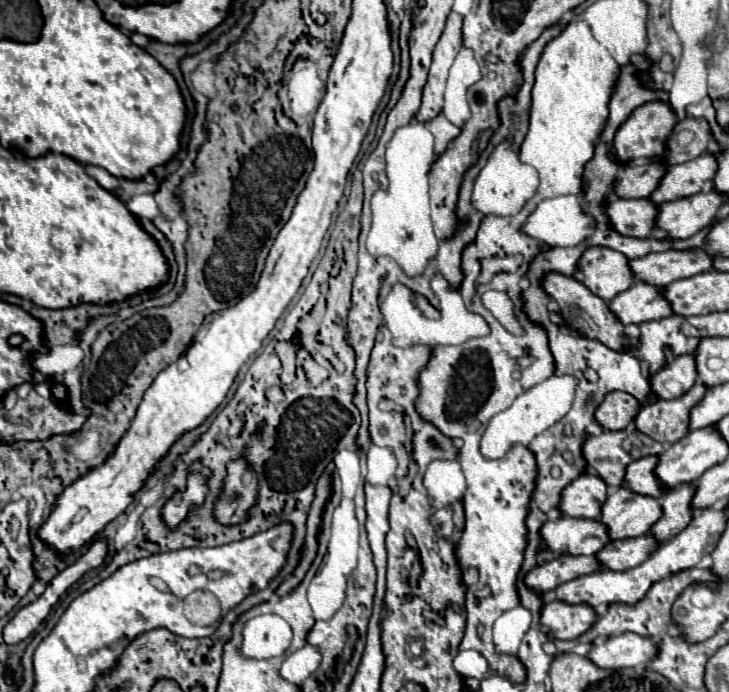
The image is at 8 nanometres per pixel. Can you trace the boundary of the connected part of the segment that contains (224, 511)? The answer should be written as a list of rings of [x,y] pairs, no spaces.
[[[244,458],[228,464],[228,476],[220,500],[214,504],[214,516],[222,524],[238,524],[246,520],[248,508],[256,500],[256,474],[246,468]]]

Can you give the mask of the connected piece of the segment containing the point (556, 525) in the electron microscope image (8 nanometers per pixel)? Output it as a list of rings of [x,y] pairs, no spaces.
[[[560,516],[556,522],[544,522],[540,536],[546,550],[570,556],[596,554],[608,542],[608,532],[602,522],[570,516]]]

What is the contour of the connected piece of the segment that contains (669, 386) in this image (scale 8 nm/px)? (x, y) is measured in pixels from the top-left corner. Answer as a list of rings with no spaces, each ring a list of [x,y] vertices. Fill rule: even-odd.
[[[678,356],[650,378],[652,394],[662,400],[672,400],[688,392],[696,380],[694,356]]]

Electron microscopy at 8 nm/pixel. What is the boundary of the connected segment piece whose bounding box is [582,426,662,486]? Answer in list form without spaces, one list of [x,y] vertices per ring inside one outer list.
[[[634,426],[624,428],[624,430],[604,430],[598,436],[586,436],[582,442],[582,456],[590,468],[598,472],[598,476],[608,484],[608,486],[622,486],[624,484],[624,470],[632,460],[644,458],[644,456],[658,456],[662,452],[662,444],[654,442],[650,436],[638,432]]]

